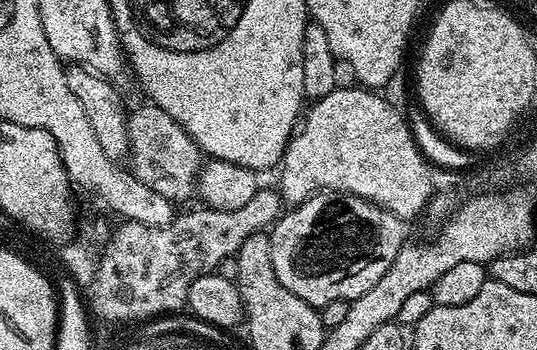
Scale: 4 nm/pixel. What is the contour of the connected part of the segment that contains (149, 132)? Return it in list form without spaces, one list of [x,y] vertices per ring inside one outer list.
[[[145,103],[145,108],[134,111],[128,118],[128,143],[130,145],[130,171],[136,175],[138,182],[150,186],[162,198],[179,202],[188,200],[198,188],[200,169],[202,167],[202,153],[200,147],[166,114],[166,110],[157,104]]]

